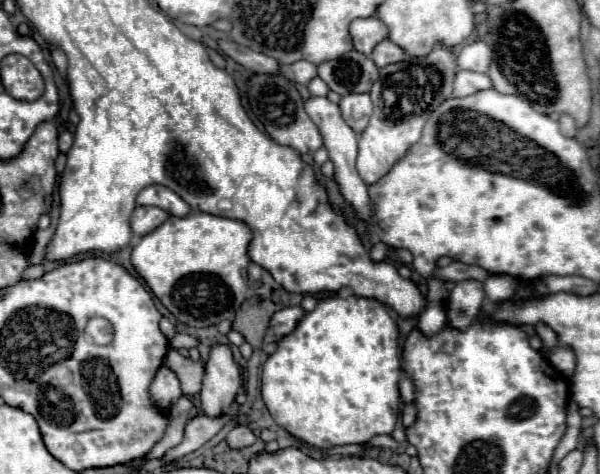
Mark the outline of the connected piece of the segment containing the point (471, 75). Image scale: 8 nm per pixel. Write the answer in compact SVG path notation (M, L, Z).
M459 71L455 75L455 85L453 85L453 95L455 97L467 97L473 95L481 89L489 89L491 79L487 73L475 73L475 71Z

